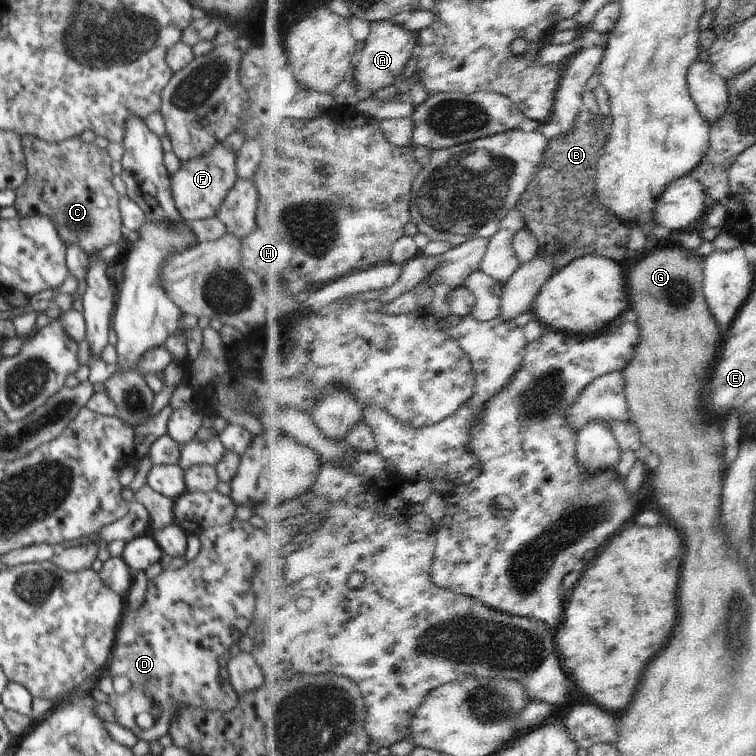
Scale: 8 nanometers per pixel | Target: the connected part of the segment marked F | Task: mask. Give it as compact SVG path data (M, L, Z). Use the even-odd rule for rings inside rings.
M222 142L216 144L210 152L202 154L200 158L192 158L188 162L181 162L180 168L169 174L170 190L174 204L178 208L182 219L200 220L216 216L220 205L237 179L235 169L236 142Z

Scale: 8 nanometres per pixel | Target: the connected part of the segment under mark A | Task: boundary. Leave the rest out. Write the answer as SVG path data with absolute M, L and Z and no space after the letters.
M399 18L376 21L369 37L366 39L366 46L360 52L360 62L356 68L357 99L366 96L373 96L376 92L382 92L389 86L396 85L396 80L412 60L412 56L418 51L419 32L402 28L399 25Z

